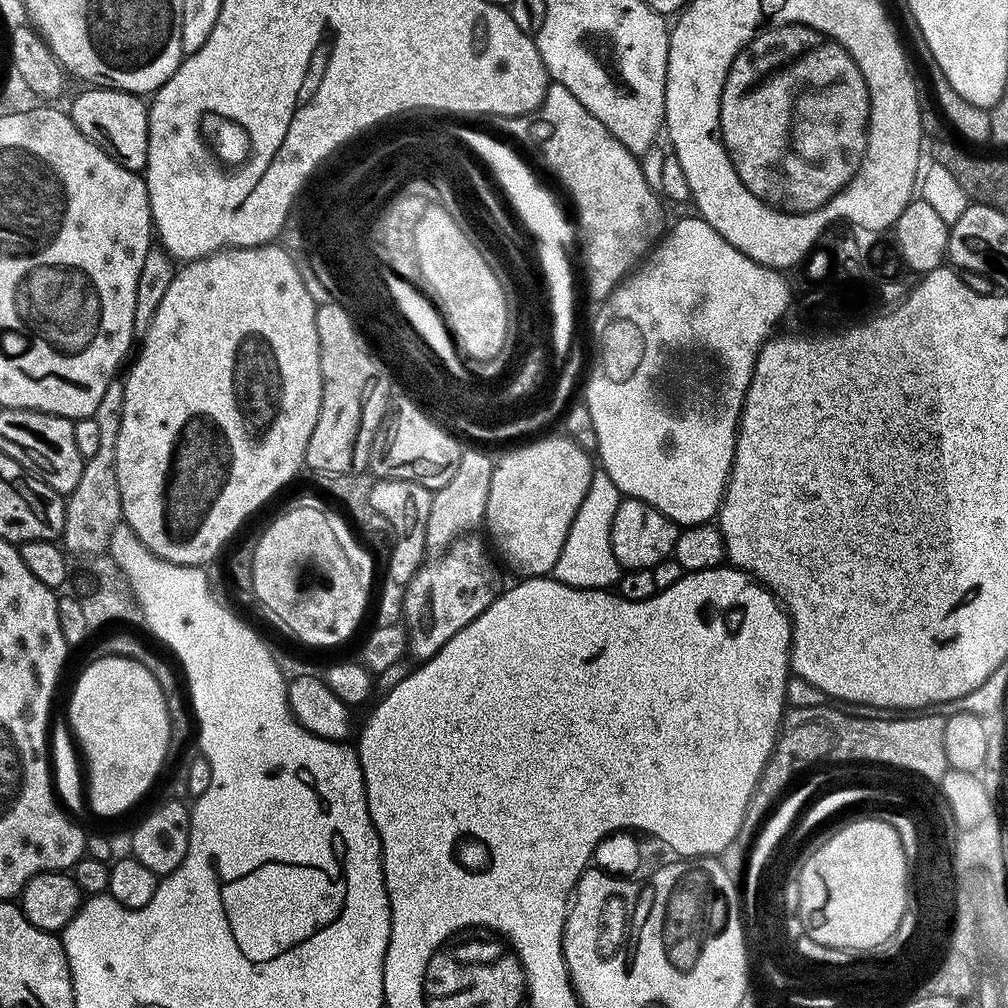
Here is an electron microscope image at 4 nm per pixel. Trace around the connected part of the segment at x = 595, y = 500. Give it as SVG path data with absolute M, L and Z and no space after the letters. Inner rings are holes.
M603 470L597 471L592 477L586 498L582 498L582 506L578 506L578 514L574 514L574 522L570 526L570 534L566 534L562 554L552 567L551 575L555 579L575 588L608 590L619 585L622 569L610 546L610 526L614 526L614 514L621 499L622 494L612 479Z

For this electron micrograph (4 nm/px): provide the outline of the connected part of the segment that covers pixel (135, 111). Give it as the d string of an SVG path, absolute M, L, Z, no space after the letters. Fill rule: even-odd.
M88 86L72 100L70 115L74 126L86 134L98 150L102 150L118 166L131 172L143 173L148 166L148 143L150 130L148 129L149 105L133 92L118 90L117 88L98 88Z

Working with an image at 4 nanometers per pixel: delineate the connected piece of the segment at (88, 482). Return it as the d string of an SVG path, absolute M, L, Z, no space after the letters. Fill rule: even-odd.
M123 379L109 380L106 394L102 394L102 402L98 402L98 410L95 414L95 420L100 429L98 450L93 457L85 459L82 478L78 478L78 486L74 486L74 490L66 500L62 547L73 557L83 558L86 555L107 553L114 530L122 522L122 498L118 490L118 470L116 469L116 443L120 433L123 405Z

